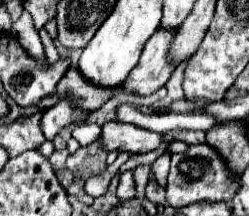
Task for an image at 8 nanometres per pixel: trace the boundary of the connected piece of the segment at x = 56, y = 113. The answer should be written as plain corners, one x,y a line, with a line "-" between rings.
59,101
53,109
43,113
41,131
47,141
53,141
53,137
59,133
59,129
63,129
67,125
77,125
77,123
85,121
85,117
87,117
87,113
77,111
77,109
69,109
67,101

